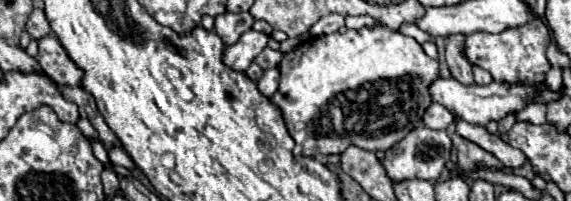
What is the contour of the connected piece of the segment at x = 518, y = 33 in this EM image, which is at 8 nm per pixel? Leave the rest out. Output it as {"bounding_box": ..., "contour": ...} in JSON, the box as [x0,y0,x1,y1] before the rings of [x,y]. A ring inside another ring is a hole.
{"bounding_box":[464,18,550,86],"contour":[[[534,18],[528,24],[508,28],[500,34],[488,34],[488,32],[474,32],[466,36],[464,40],[464,56],[470,64],[476,64],[484,70],[488,70],[494,78],[494,82],[506,82],[506,84],[524,84],[537,86],[544,81],[544,74],[550,70],[550,64],[546,60],[546,48],[550,44],[550,30],[540,18]]]}

